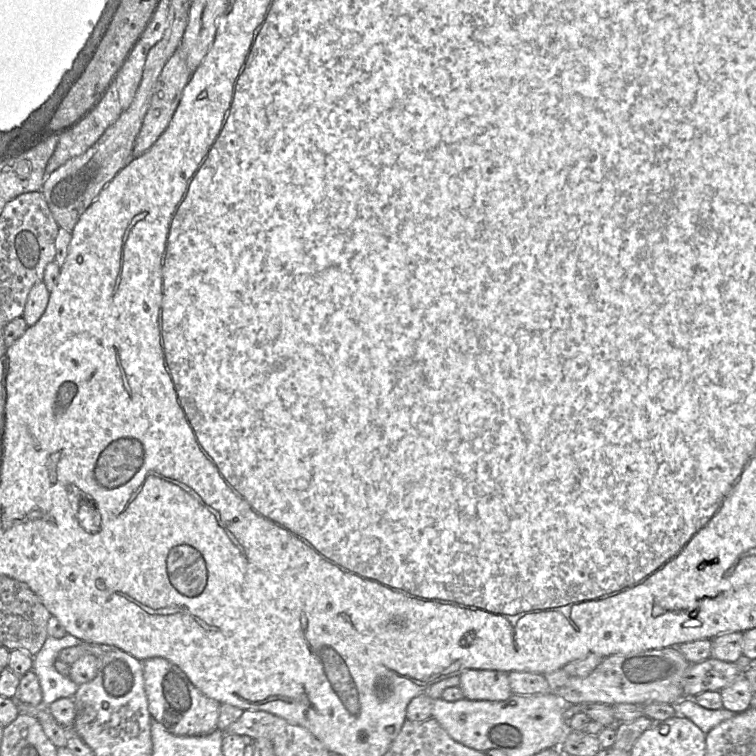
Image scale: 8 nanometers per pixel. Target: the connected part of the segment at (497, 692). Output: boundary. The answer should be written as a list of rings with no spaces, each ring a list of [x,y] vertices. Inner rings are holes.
[[[470,669],[459,678],[459,688],[468,700],[503,701],[513,694],[508,674],[502,671]]]

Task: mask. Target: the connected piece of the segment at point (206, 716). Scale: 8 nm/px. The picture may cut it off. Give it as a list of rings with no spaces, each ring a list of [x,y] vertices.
[[[160,657],[143,661],[144,688],[150,716],[176,736],[204,736],[217,729],[221,704],[205,696],[175,664]]]

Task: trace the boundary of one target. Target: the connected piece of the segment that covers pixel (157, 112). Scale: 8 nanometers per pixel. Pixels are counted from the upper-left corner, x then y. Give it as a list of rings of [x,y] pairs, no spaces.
[[[177,49],[163,67],[156,82],[147,113],[135,139],[132,153],[133,158],[139,157],[148,151],[166,130],[177,110],[183,91],[190,81],[192,73],[188,68],[183,52],[181,49]]]

